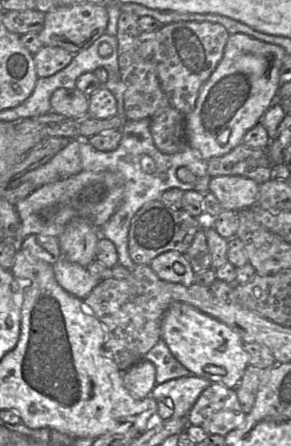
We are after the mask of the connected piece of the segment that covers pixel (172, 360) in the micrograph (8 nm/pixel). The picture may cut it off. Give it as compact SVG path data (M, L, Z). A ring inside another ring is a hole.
M162 339L144 356L144 359L155 365L155 382L158 385L172 379L193 375L173 356Z

